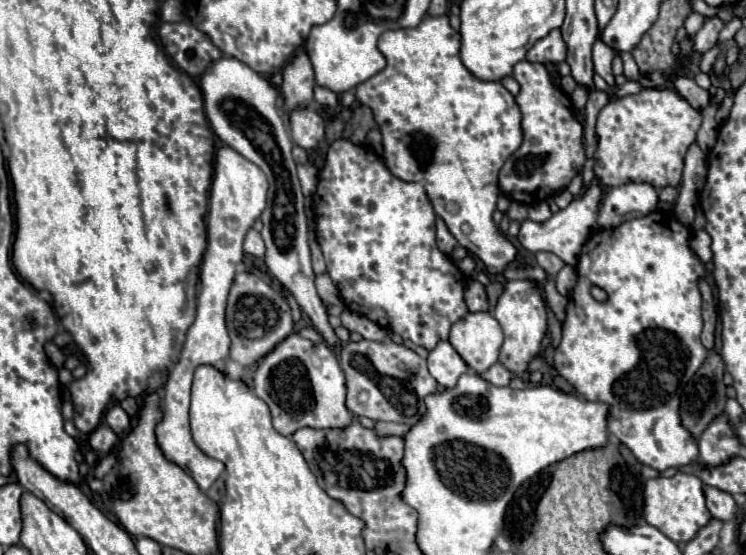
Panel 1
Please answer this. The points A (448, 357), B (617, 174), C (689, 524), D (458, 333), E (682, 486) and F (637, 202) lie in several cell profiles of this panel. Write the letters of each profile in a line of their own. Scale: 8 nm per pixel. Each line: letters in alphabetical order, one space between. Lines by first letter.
A
B
C E
D
F

